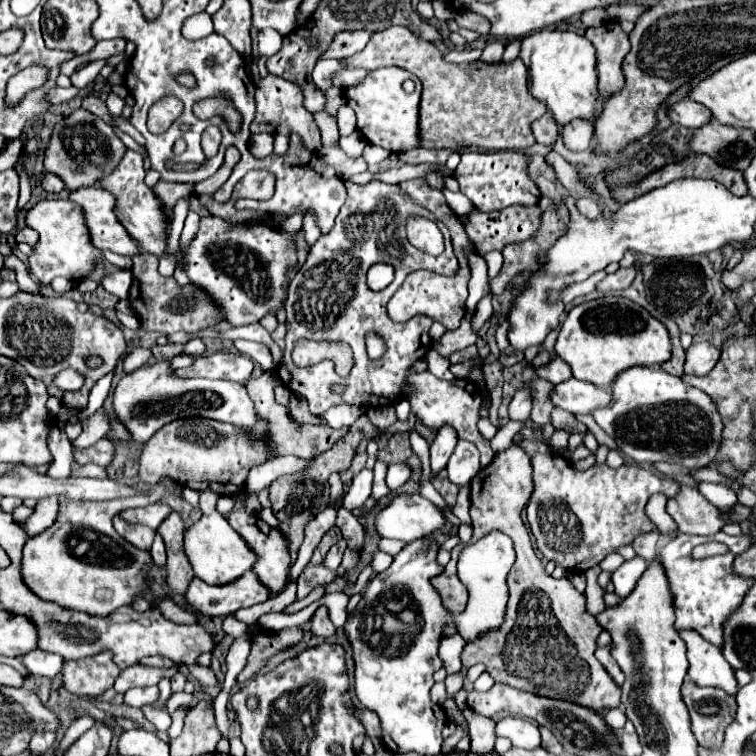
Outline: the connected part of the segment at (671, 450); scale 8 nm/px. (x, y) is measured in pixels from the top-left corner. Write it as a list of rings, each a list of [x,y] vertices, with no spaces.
[[[637,365],[613,381],[611,395],[611,403],[605,409],[595,409],[593,419],[617,441],[619,451],[633,461],[671,461],[689,469],[701,469],[715,457],[723,423],[713,401],[703,391],[685,385],[679,377],[659,367]]]

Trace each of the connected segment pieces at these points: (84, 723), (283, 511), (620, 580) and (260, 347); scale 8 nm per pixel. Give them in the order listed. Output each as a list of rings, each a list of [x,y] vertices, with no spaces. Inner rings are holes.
[[[84,716],[72,722],[65,732],[60,742],[57,753],[64,753],[83,733],[95,724],[95,720],[90,716]]]
[[[361,415],[353,423],[349,433],[341,441],[337,441],[329,451],[325,451],[321,457],[317,457],[309,469],[305,469],[299,475],[279,477],[277,481],[271,483],[271,487],[269,487],[271,509],[273,509],[273,515],[281,521],[277,527],[281,529],[281,533],[285,533],[285,537],[289,537],[289,555],[293,559],[297,559],[297,549],[299,549],[299,545],[303,541],[303,529],[305,529],[307,521],[311,521],[329,503],[329,483],[327,483],[329,475],[335,473],[335,471],[341,473],[341,471],[345,471],[349,467],[349,463],[351,463],[351,459],[355,455],[355,449],[357,449],[361,439],[377,439],[379,435],[381,435],[381,429],[373,427],[369,417]]]
[[[635,557],[635,559],[631,559],[631,561],[625,561],[615,573],[613,573],[613,577],[615,577],[615,593],[619,595],[619,597],[627,597],[633,589],[635,589],[635,585],[637,585],[637,581],[639,581],[639,577],[641,577],[641,573],[647,569],[647,563],[641,559],[641,557]]]
[[[237,339],[234,341],[234,346],[240,353],[247,355],[249,359],[257,361],[263,367],[263,371],[273,369],[273,355],[271,355],[267,345],[255,343],[255,341],[247,341],[247,339]]]

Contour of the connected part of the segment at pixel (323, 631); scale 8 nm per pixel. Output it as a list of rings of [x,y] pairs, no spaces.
[[[319,607],[313,613],[313,617],[311,617],[311,631],[317,637],[331,637],[335,633],[335,627],[333,627],[333,623],[327,617],[327,607]]]

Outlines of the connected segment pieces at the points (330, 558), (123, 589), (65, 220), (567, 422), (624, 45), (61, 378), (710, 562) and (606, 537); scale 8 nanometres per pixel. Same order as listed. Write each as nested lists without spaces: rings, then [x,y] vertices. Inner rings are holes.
[[[345,539],[339,540],[335,545],[333,545],[324,558],[324,566],[328,569],[336,570],[342,561],[342,556],[347,548],[347,542]]]
[[[165,477],[158,481],[151,493],[140,493],[117,502],[69,501],[69,497],[59,497],[59,515],[51,527],[49,539],[47,531],[43,531],[31,537],[23,547],[21,581],[25,581],[25,585],[45,601],[53,601],[75,611],[85,611],[89,615],[105,617],[117,607],[129,605],[131,599],[147,585],[139,569],[143,563],[149,563],[151,557],[119,537],[111,518],[119,510],[145,507],[170,495],[180,496],[183,488]]]
[[[67,199],[39,201],[27,211],[25,223],[39,233],[39,241],[29,253],[29,271],[45,285],[49,285],[59,275],[69,281],[83,279],[93,269],[95,259],[101,255],[101,251],[89,243],[89,233],[81,209]]]
[[[553,409],[553,417],[551,417],[551,423],[553,423],[553,427],[555,429],[567,429],[567,431],[581,431],[581,425],[579,425],[579,421],[573,417],[573,415],[569,415],[567,411],[563,411],[563,409]]]
[[[607,21],[601,27],[587,29],[585,37],[597,49],[597,105],[601,105],[601,101],[605,101],[609,93],[617,93],[617,89],[621,89],[623,85],[625,75],[621,73],[621,65],[631,49],[631,43],[627,33],[615,21]]]
[[[64,369],[56,375],[54,383],[63,390],[77,391],[83,385],[83,377],[73,369]]]
[[[723,531],[711,535],[711,537],[697,537],[697,535],[679,535],[677,539],[671,539],[667,545],[661,547],[657,559],[661,561],[661,567],[665,569],[665,577],[669,581],[669,591],[673,593],[673,609],[677,615],[675,621],[675,629],[677,631],[685,631],[685,629],[693,629],[697,631],[701,637],[705,637],[709,643],[721,647],[721,627],[723,621],[729,617],[731,611],[735,611],[741,601],[745,591],[755,583],[751,579],[743,579],[731,573],[731,563],[735,559],[735,555],[743,553],[749,545],[749,537],[747,535],[739,535],[739,537],[729,537]],[[709,541],[717,541],[729,547],[727,553],[723,555],[711,555],[705,559],[693,559],[691,553],[697,545],[709,543]]]
[[[531,453],[529,457],[535,491],[527,505],[527,521],[543,557],[565,569],[587,571],[619,545],[633,543],[641,533],[651,533],[655,525],[645,513],[649,497],[663,493],[671,499],[679,493],[677,481],[659,477],[637,463],[627,463],[619,469],[595,463],[587,471],[577,471],[569,459],[557,453]]]

